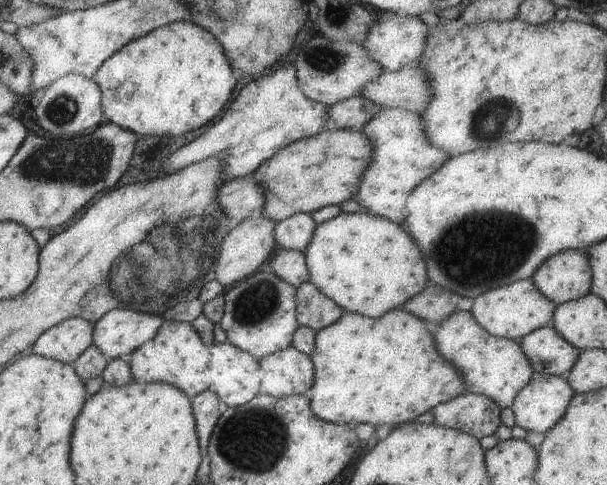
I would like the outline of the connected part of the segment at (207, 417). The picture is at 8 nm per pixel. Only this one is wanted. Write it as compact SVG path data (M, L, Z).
M206 389L191 398L191 405L199 438L200 452L204 462L206 462L208 460L209 440L216 422L220 418L223 408L222 402L216 394Z

